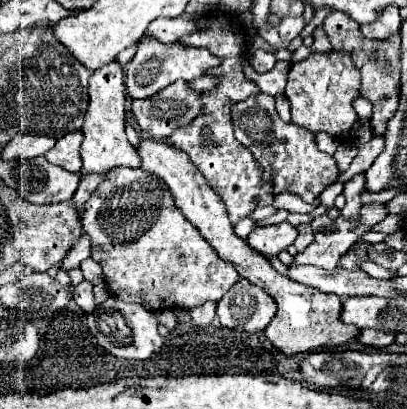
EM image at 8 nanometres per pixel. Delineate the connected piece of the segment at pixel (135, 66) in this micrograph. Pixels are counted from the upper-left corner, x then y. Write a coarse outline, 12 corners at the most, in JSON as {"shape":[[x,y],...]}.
{"shape":[[144,37],[126,89],[146,99],[218,65],[206,49]]}

